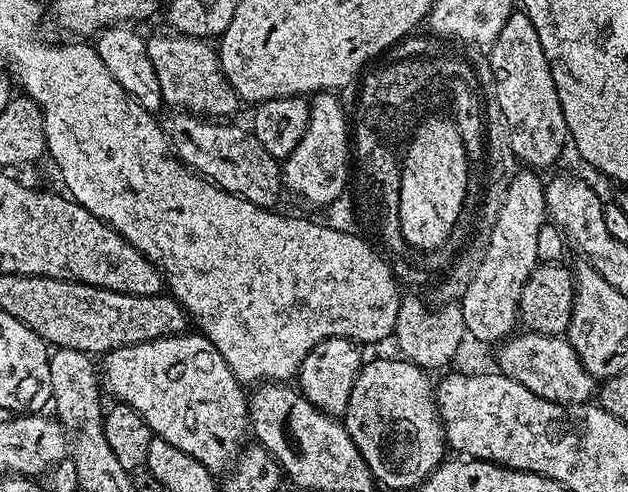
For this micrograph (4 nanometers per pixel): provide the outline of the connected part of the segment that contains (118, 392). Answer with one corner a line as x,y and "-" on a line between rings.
199,332
175,334
169,338
111,350
102,358
102,386
107,393
109,390
116,397
113,399
140,413
155,437
174,444
174,448
182,448
182,452
194,456
194,460
201,462
207,470
227,471
240,457
240,451
246,442
244,437
249,437
249,395
245,387
232,375
226,360
222,360
218,348
214,348
214,344
210,344
210,340

